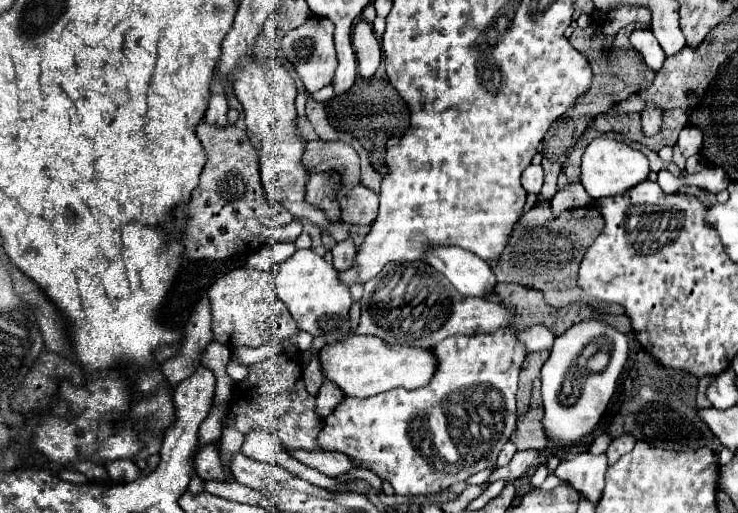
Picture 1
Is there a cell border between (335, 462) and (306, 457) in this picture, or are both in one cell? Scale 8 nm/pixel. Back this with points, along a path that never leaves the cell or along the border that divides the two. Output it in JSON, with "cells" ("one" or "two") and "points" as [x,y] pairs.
{"cells":"one","points":[[321,458]]}

